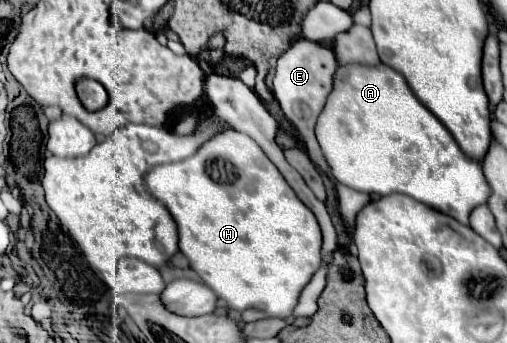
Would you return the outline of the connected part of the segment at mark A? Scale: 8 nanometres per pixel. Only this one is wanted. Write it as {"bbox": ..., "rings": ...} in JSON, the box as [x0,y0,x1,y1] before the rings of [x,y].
{"bbox":[316,66,490,224],"rings":[[[340,66],[334,74],[334,88],[328,102],[318,116],[316,138],[332,176],[340,184],[354,190],[380,196],[402,192],[456,218],[462,224],[468,224],[470,212],[476,206],[486,204],[486,198],[490,196],[490,184],[482,174],[482,162],[474,162],[462,154],[446,126],[430,114],[430,110],[412,94],[402,74],[390,66]]]}

